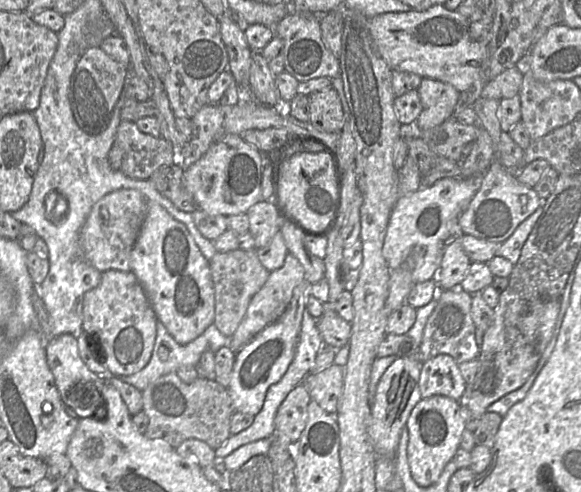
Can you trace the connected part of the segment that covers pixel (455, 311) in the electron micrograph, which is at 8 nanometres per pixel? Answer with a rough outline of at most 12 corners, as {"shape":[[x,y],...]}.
{"shape":[[438,291],[420,361],[477,359],[472,295]]}

